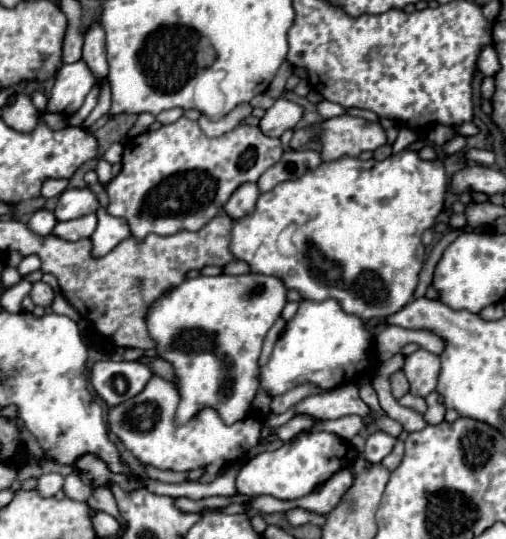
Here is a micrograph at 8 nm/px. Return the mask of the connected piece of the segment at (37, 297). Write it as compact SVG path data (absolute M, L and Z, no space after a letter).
M39 281L39 283L35 283L35 285L33 285L33 289L31 289L29 297L33 299L33 303L35 303L35 305L39 305L39 307L45 307L45 309L47 309L47 307L51 307L51 305L53 305L55 293L53 293L53 289L51 289L47 283Z

